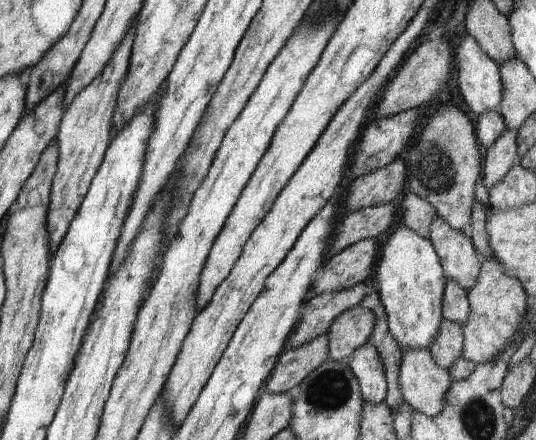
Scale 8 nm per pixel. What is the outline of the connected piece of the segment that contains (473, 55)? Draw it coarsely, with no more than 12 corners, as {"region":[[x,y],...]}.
{"region":[[470,35],[452,49],[458,88],[476,115],[497,110],[502,81]]}

